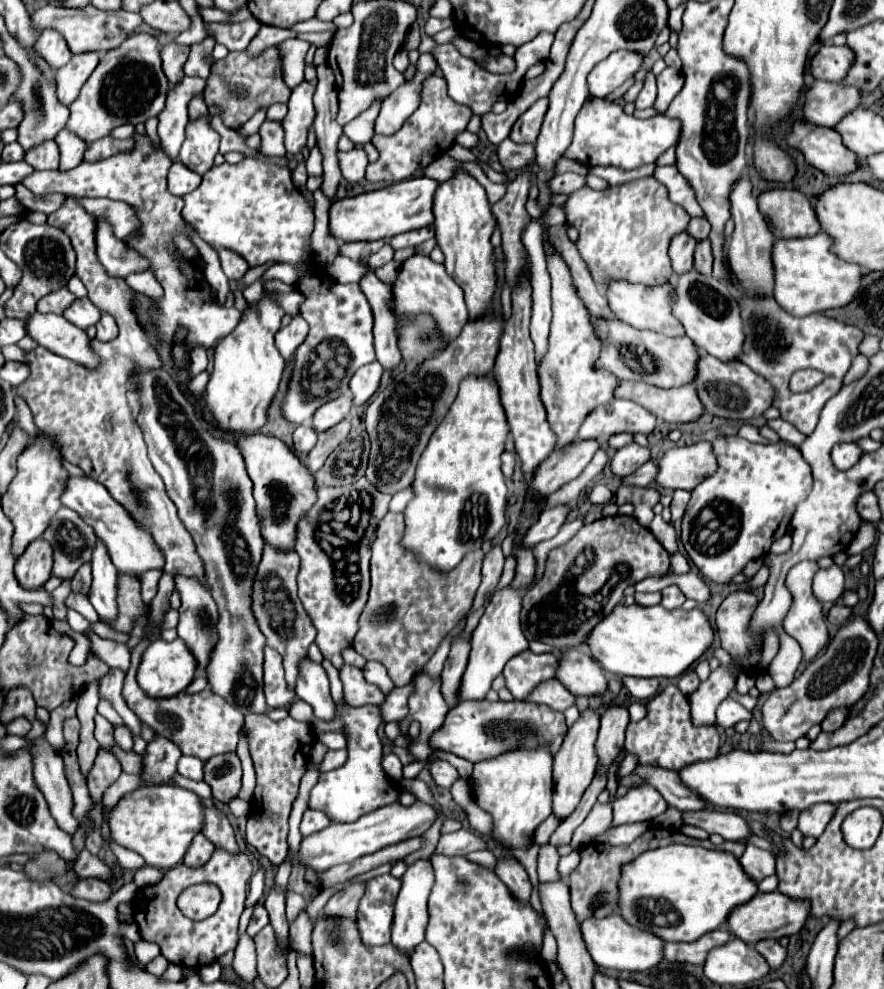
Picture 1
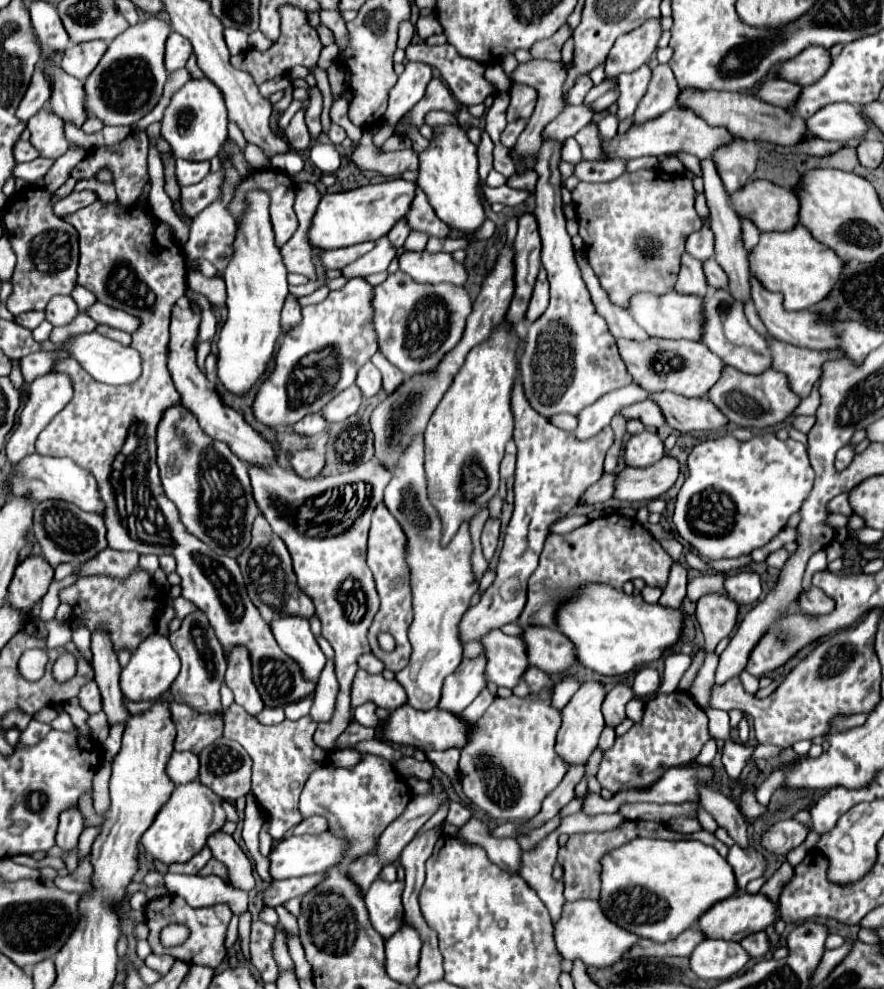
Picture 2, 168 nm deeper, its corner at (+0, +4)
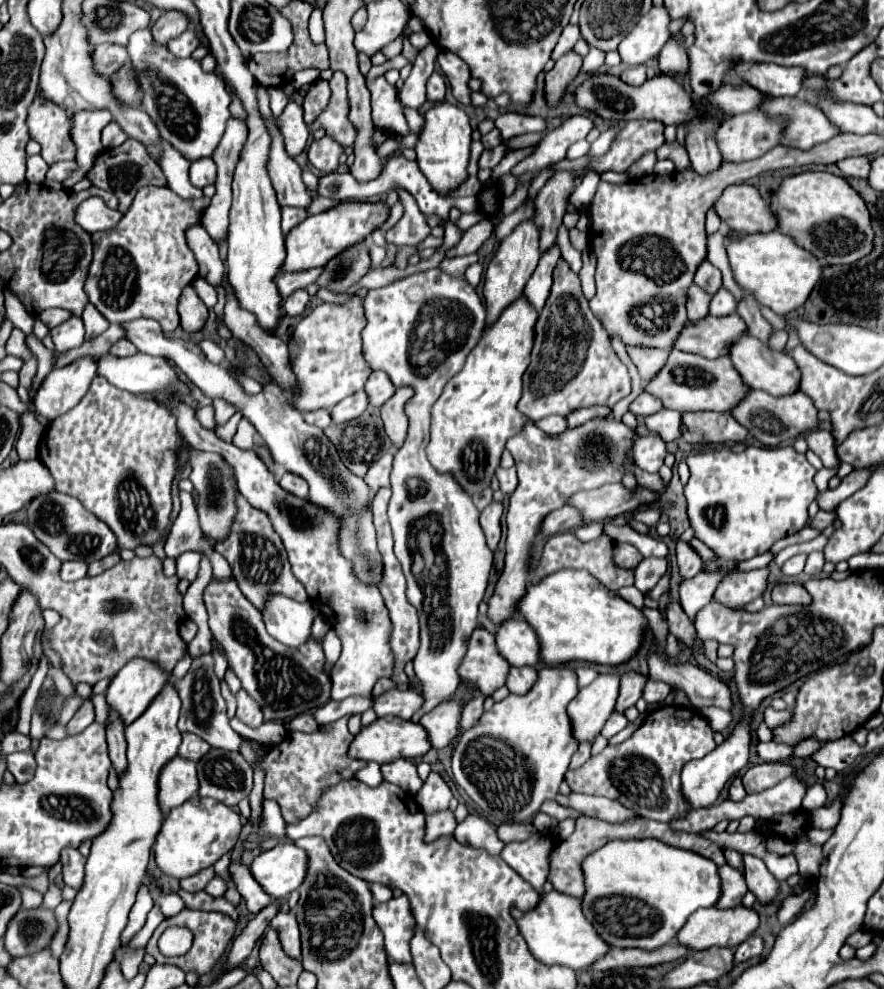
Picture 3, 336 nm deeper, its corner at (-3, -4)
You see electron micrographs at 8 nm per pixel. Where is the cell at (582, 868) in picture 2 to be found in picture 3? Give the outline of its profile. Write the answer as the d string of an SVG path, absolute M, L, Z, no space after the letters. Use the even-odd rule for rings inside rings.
M582 816L582 818L576 820L574 834L568 840L564 840L564 842L554 846L554 850L550 854L550 876L548 876L548 880L554 884L554 890L582 900L584 898L584 872L582 872L584 858L588 854L596 852L598 848L606 846L610 840L642 840L642 838L656 838L656 840L668 844L668 846L676 846L676 848L698 852L698 854L714 860L718 866L726 864L722 848L718 848L714 842L710 842L710 840L698 836L698 834L674 832L674 830L668 828L668 824L662 824L662 822L654 822L654 820L646 820L646 818L636 818L636 820L624 822L624 824L610 824L610 822L604 822L604 820L598 820L598 818Z

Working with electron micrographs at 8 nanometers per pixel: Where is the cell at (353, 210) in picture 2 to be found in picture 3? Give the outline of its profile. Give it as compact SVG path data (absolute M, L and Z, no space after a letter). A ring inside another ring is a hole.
M340 202L334 208L308 216L302 224L298 224L288 236L286 236L286 262L282 270L308 270L326 266L328 260L336 258L342 250L348 250L350 246L356 246L364 242L374 230L382 228L382 224L388 220L390 208L386 202Z

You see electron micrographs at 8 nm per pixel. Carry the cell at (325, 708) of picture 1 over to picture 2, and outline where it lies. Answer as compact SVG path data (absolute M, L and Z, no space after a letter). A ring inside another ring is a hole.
M303 616L277 618L271 622L271 632L281 650L299 662L305 678L317 682L327 658L309 630L309 620Z

